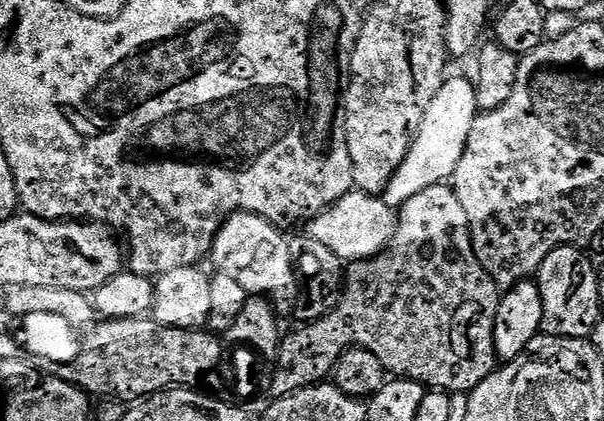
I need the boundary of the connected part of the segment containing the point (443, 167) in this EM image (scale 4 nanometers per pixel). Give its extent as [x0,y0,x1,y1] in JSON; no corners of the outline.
[380,79,480,210]

